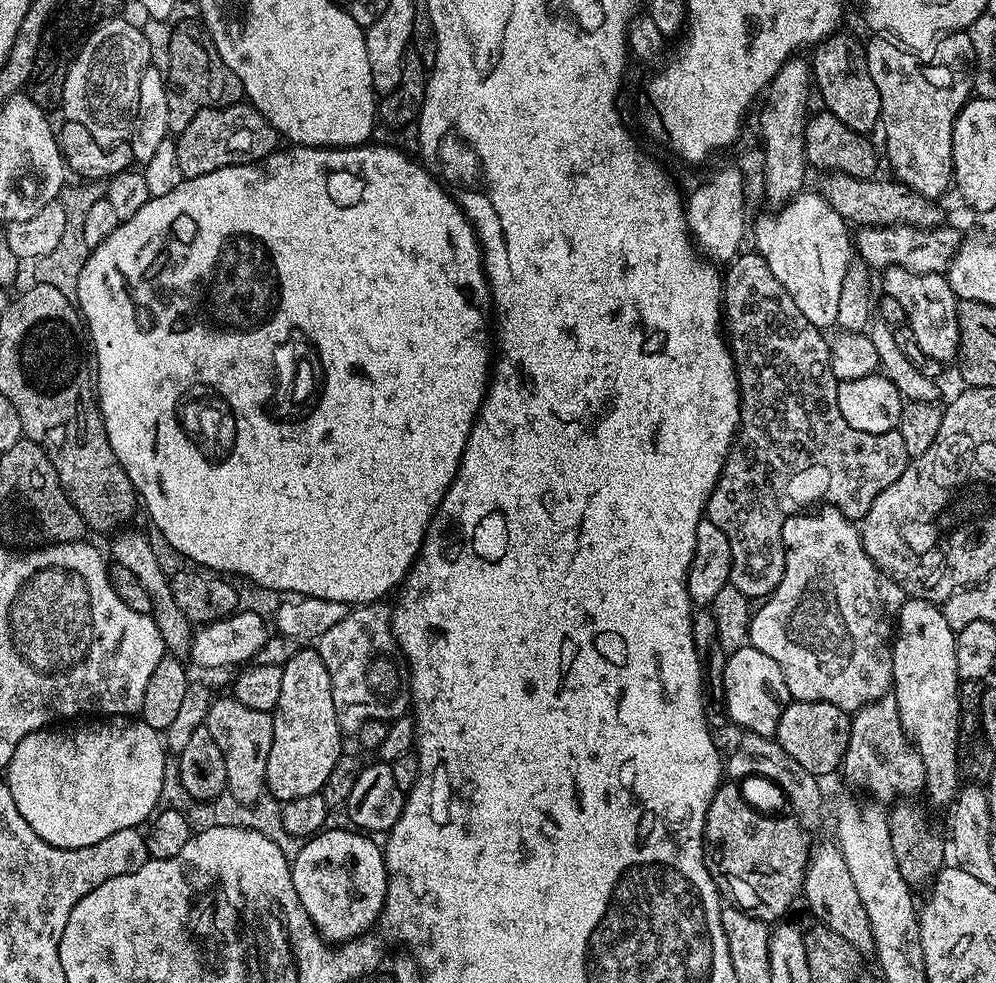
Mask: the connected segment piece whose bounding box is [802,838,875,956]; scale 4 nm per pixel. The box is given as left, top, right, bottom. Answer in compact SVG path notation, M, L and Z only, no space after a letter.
M828 838L811 847L807 870L804 872L802 900L805 900L817 921L840 934L844 940L857 948L861 955L868 956L875 951L869 916L862 906L854 882L851 881L850 870L842 858L839 845L833 839Z

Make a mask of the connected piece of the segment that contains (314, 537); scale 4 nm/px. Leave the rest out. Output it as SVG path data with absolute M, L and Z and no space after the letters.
M376 143L360 144L356 148L292 146L289 147L289 152L273 152L262 163L235 164L222 170L214 170L210 174L202 174L198 178L181 180L178 186L174 186L174 190L170 190L170 194L149 198L146 206L138 210L138 214L120 221L114 234L110 234L106 242L91 249L88 261L82 266L74 299L86 325L90 348L94 353L94 383L100 413L106 426L106 438L110 438L110 446L118 462L135 486L136 495L142 501L143 511L144 508L148 511L147 519L154 526L158 526L158 530L162 530L166 542L170 542L176 553L181 557L184 555L193 565L217 574L245 576L256 583L257 589L268 589L281 594L296 592L292 594L297 597L313 596L347 606L375 605L385 599L387 592L395 593L408 577L408 571L420 553L432 517L440 509L442 498L456 476L464 447L470 438L470 430L480 413L490 383L490 293L488 280L484 276L484 257L480 251L480 241L476 238L472 223L465 218L464 211L452 199L444 185L433 177L423 163L415 159L412 161L406 153L399 152L396 148L387 148L384 144Z

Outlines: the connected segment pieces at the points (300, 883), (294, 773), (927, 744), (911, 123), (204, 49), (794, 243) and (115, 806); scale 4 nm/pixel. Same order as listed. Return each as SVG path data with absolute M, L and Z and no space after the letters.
M329 827L315 836L305 839L304 844L291 857L294 890L312 919L312 925L325 941L339 946L346 940L355 940L367 933L371 924L375 925L384 909L384 899L388 889L388 871L384 865L384 854L379 843L375 844L373 837L361 834L359 831L347 832L344 828Z
M301 647L300 651L294 654L294 658L290 658L290 662L286 662L282 666L282 694L278 694L278 706L276 711L272 713L272 725L274 726L274 742L270 746L270 759L266 762L266 782L264 783L267 795L269 797L272 795L277 802L283 802L294 798L306 798L310 794L320 792L324 787L326 777L330 775L330 770L334 770L334 762L338 762L338 758L342 755L342 748L340 748L342 733L334 710L334 694L330 686L330 674L326 670L326 662L322 662L320 653L315 647Z
M905 599L900 608L898 627L892 641L892 687L898 702L904 733L916 745L924 760L924 786L926 796L936 804L951 805L962 784L960 775L960 686L958 661L954 659L956 632L946 622L943 607L931 600Z
M967 31L948 33L931 49L932 61L921 68L911 51L880 34L873 35L864 50L870 78L878 86L880 124L882 132L884 128L891 175L910 190L929 198L940 198L954 180L954 122L970 99L972 63L976 60L976 48L968 35Z
M184 20L172 29L170 38L170 66L166 70L168 81L168 101L170 102L170 133L179 134L190 126L194 114L198 114L207 108L225 108L231 104L239 104L245 99L244 87L222 62L222 54L214 46L214 42L208 36L208 29L203 23L192 20Z
M801 191L779 209L776 217L756 220L755 251L770 266L770 274L786 286L794 306L810 318L816 328L828 330L836 324L842 280L854 263L854 240L849 225L829 206L819 191Z
M113 716L100 723L104 724L80 724L77 728L49 726L26 734L6 766L6 787L14 798L14 806L18 806L18 814L26 818L30 830L42 842L50 842L55 848L94 846L94 842L102 842L102 838L110 838L118 830L140 828L161 803L166 757L162 733L139 718Z

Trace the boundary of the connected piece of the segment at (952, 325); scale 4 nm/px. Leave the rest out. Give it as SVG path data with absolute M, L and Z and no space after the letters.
M885 268L883 295L895 298L902 306L906 326L914 330L918 346L930 354L930 358L947 362L955 361L960 351L960 327L958 326L958 298L950 286L947 275L931 272L919 276L904 268Z

